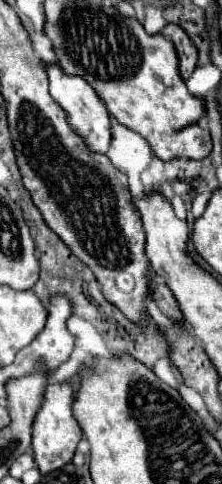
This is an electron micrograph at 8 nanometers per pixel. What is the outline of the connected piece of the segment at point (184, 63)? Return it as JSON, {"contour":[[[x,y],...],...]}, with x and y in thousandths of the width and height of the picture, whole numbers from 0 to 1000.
{"contour":[[[748,52],[730,60],[730,72],[757,76],[784,97],[793,97],[793,110],[802,110],[802,134],[811,134],[811,159],[820,163],[847,163],[856,151],[874,147],[883,138],[883,126],[892,126],[892,105],[874,97],[874,89],[856,85],[856,76],[829,68],[820,56],[802,52]]]}

